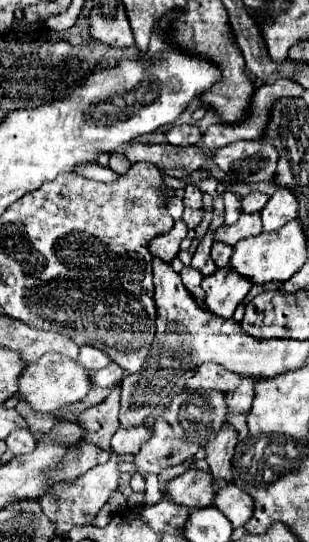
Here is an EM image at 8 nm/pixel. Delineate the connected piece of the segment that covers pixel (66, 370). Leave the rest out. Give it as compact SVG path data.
M44 354L38 362L28 364L28 368L22 372L20 376L20 396L36 410L36 412L54 412L56 408L68 406L72 402L82 400L90 388L92 382L88 378L88 370L84 370L84 366L80 366L78 360L70 360L64 358L64 354Z

